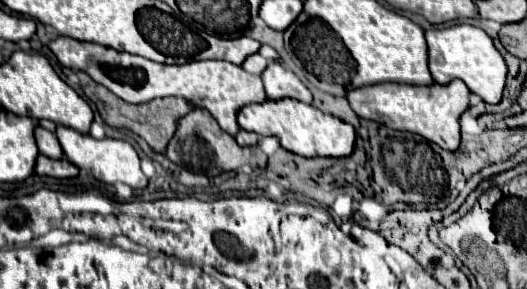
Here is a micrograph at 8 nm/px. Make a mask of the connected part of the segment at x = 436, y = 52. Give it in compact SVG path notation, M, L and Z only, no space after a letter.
M452 25L446 29L426 31L426 41L430 55L430 73L436 83L448 85L452 79L462 79L468 89L480 95L486 103L496 105L502 101L508 65L500 51L494 47L492 39L482 29L472 25Z

